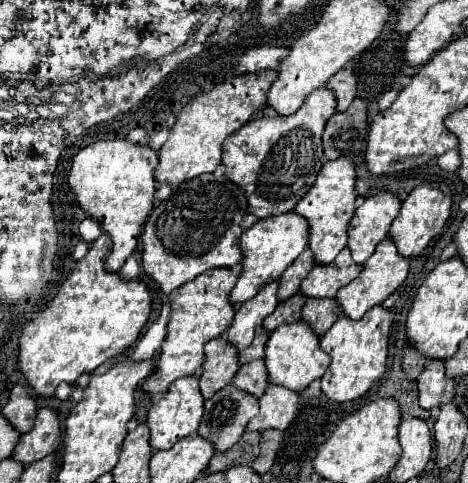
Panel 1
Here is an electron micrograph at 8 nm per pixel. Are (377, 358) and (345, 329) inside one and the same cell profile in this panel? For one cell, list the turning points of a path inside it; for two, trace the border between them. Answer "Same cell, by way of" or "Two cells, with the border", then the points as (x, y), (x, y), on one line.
Same cell, by way of (375, 355), (359, 353)

